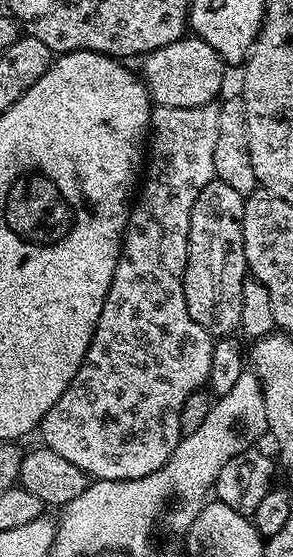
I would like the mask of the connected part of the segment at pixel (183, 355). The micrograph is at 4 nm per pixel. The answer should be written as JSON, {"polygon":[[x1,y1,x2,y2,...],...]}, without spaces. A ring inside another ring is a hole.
{"polygon":[[207,103,190,109,178,109,174,107,153,106,152,121,150,124,150,142,146,147,146,170,142,175,142,186,135,196,128,212,128,227,124,231,124,243,120,247,118,265,114,269,114,277,110,289,106,293,106,301,102,305,102,313,98,317,98,325,94,329,94,337,90,341,90,349,66,393,58,397,58,401,51,407,50,413,42,417,38,428,43,446,49,447,54,453,66,457,66,461,78,465,93,480,105,479,106,481,130,481,138,477,146,477,160,468,166,458,166,446,164,447,164,423,179,420,182,401,190,397,190,393,201,390,207,384,210,373,210,357,212,356,213,336,208,334,194,317,190,317,190,309,186,309,186,297,184,296,184,270,186,269,186,257,188,256,188,234,190,233,190,209,194,209,194,201,206,185,216,178,214,173,214,144,218,142,218,113,220,103]]}

